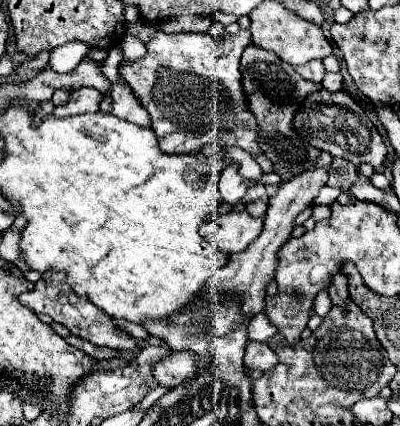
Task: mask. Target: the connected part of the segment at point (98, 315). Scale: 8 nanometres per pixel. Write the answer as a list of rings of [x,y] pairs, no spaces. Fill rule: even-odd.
[[[53,271],[43,273],[41,281],[35,283],[35,289],[29,291],[29,293],[19,295],[19,301],[23,305],[27,305],[31,311],[35,311],[37,315],[49,315],[53,321],[65,325],[71,331],[71,335],[75,335],[75,337],[87,339],[87,341],[91,341],[95,345],[107,345],[107,347],[113,347],[113,349],[119,349],[119,351],[135,351],[137,349],[133,337],[127,335],[121,329],[117,329],[115,323],[111,321],[111,317],[105,311],[95,307],[89,299],[77,295],[67,285],[63,273],[53,273]]]

